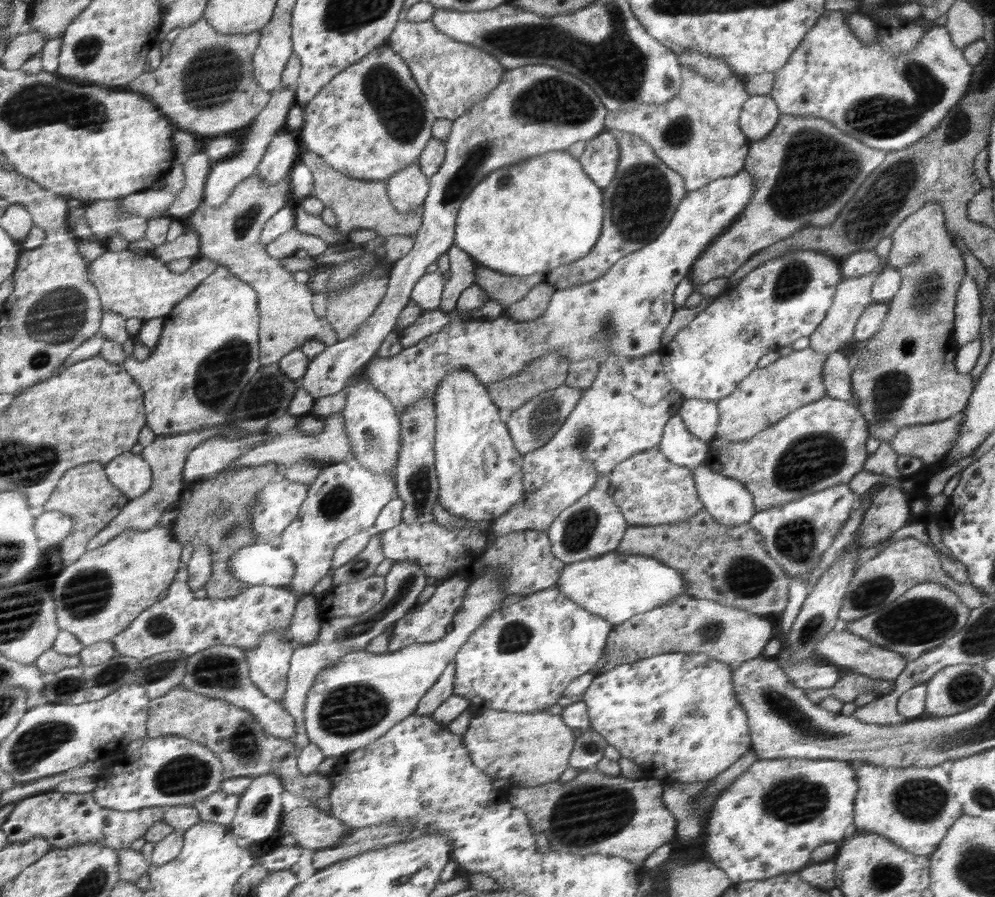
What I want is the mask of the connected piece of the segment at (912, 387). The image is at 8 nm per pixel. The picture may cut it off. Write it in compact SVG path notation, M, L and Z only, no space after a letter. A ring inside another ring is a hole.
M926 203L914 215L910 215L891 235L892 248L887 266L896 268L903 278L900 288L889 300L891 312L884 319L883 326L872 338L861 343L863 348L853 362L852 397L858 403L858 409L872 424L872 438L881 442L895 439L904 428L912 425L935 423L959 413L970 402L972 375L956 371L956 354L959 350L954 341L954 308L958 289L964 275L962 252L950 240L939 204Z

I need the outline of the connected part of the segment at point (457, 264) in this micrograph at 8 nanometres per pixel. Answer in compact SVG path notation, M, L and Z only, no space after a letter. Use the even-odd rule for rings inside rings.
M452 246L447 253L451 274L450 279L445 282L445 286L441 292L439 309L442 312L450 312L450 310L456 309L460 293L466 290L468 286L474 284L474 278L476 278L474 272L476 272L476 268L480 267L479 264L472 259L472 256L461 248Z

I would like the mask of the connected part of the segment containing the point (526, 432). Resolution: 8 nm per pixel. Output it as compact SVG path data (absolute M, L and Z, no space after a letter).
M566 383L554 388L548 389L536 396L530 397L525 405L513 410L508 418L507 428L512 428L512 441L516 440L516 449L527 454L535 452L542 448L555 436L556 432L563 427L568 415L575 410L578 402L583 398L582 388L570 387Z

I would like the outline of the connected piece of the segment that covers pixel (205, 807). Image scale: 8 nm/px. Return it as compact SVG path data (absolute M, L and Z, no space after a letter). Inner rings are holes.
M220 790L193 805L200 810L204 821L230 825L238 814L240 803L241 795L228 794Z

